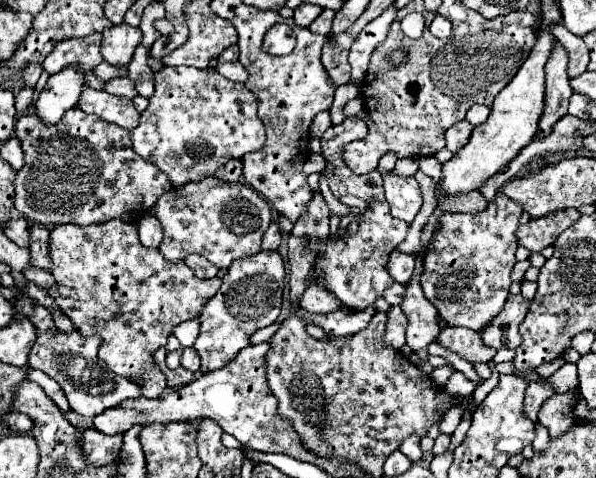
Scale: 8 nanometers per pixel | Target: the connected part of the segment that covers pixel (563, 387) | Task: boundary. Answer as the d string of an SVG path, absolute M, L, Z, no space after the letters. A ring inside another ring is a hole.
M566 363L564 367L560 367L552 377L552 389L558 393L566 393L570 387L578 385L578 373L576 373L576 365L574 363Z

